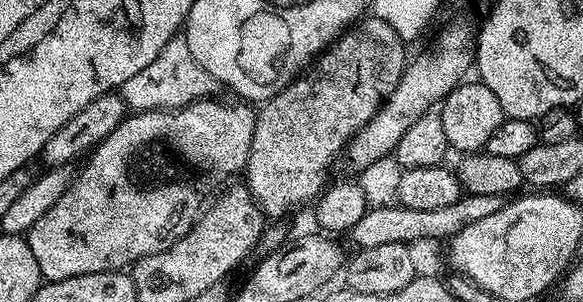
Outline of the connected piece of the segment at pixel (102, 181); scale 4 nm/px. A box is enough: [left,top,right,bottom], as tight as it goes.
[26,101,256,282]

